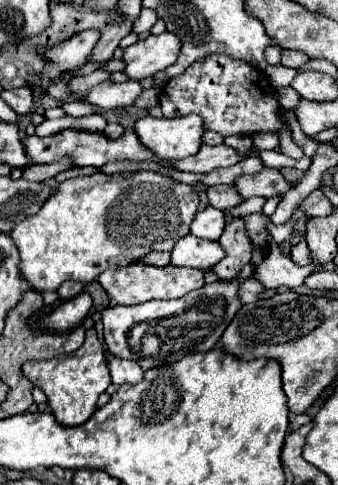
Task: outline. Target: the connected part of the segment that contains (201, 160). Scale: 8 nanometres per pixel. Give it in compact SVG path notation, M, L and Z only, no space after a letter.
M225 144L219 146L203 146L195 156L189 156L187 160L179 160L173 166L183 172L193 172L193 174L209 174L211 170L219 166L233 166L241 160L241 156L233 150L227 148Z

